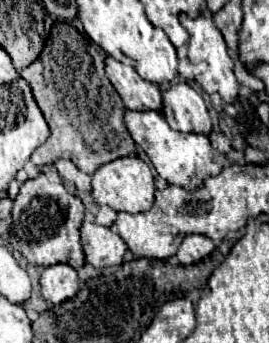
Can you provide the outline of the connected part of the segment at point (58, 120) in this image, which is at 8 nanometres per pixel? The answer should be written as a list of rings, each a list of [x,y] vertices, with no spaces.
[[[55,23],[41,55],[21,71],[21,77],[31,85],[35,101],[51,129],[49,139],[31,155],[35,165],[49,165],[65,157],[71,159],[81,171],[91,175],[101,165],[135,151],[135,141],[123,123],[125,107],[121,97],[107,95],[107,103],[103,103],[101,97],[97,99],[97,89],[91,87],[91,65],[93,59],[87,53],[85,35],[81,35],[69,23]]]

